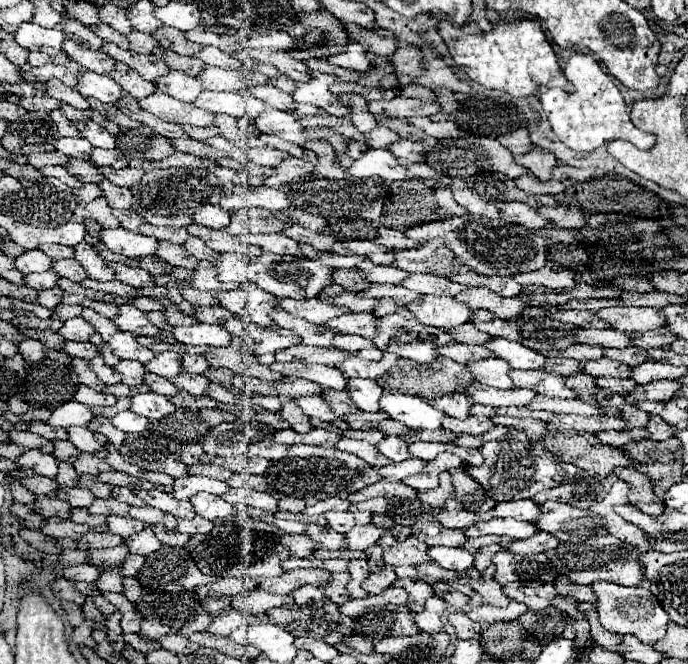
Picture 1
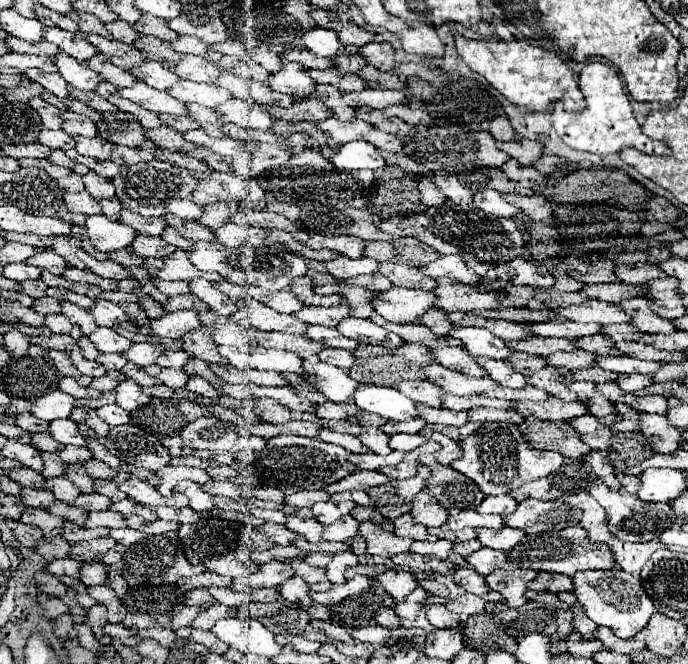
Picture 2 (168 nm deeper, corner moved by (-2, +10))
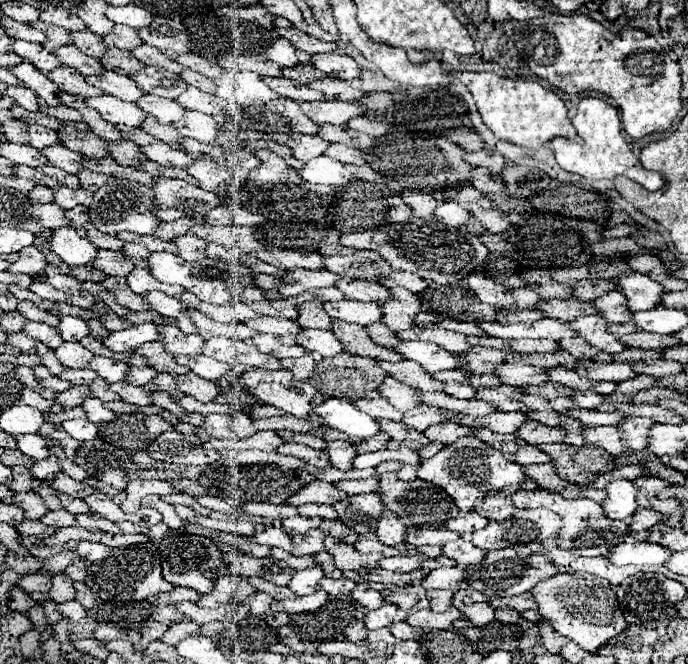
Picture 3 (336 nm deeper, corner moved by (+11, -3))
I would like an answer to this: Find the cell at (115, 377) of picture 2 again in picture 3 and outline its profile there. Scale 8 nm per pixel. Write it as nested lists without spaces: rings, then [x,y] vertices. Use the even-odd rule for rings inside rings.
[[[76,385],[76,387],[70,387],[68,391],[62,391],[54,397],[54,401],[62,407],[78,407],[86,397],[90,397],[92,391],[84,385]]]

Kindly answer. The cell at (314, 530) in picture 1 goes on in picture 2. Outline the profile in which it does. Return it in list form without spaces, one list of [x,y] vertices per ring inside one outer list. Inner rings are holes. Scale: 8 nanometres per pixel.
[[[291,514],[291,516],[287,516],[285,526],[291,528],[291,530],[295,530],[295,532],[299,532],[301,536],[305,536],[313,544],[317,544],[317,542],[323,540],[321,534],[323,534],[323,528],[325,526],[321,522],[317,522],[315,518],[303,518],[303,516]]]

